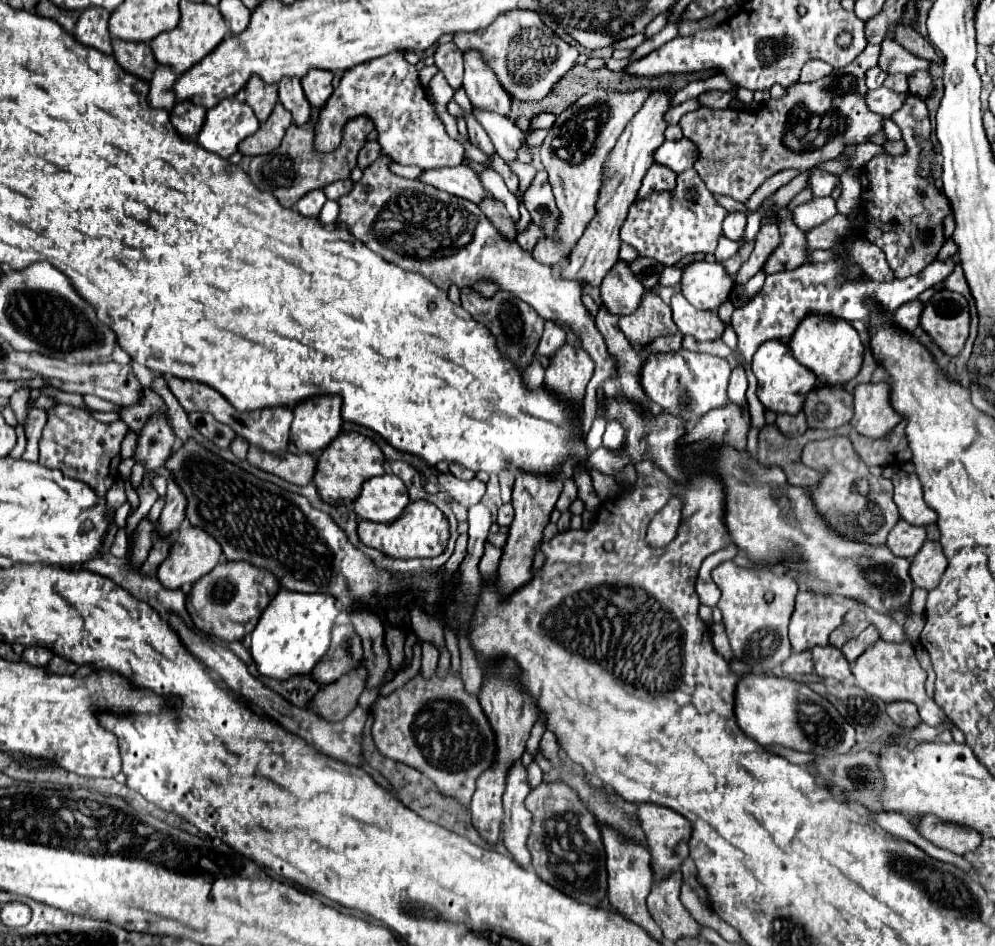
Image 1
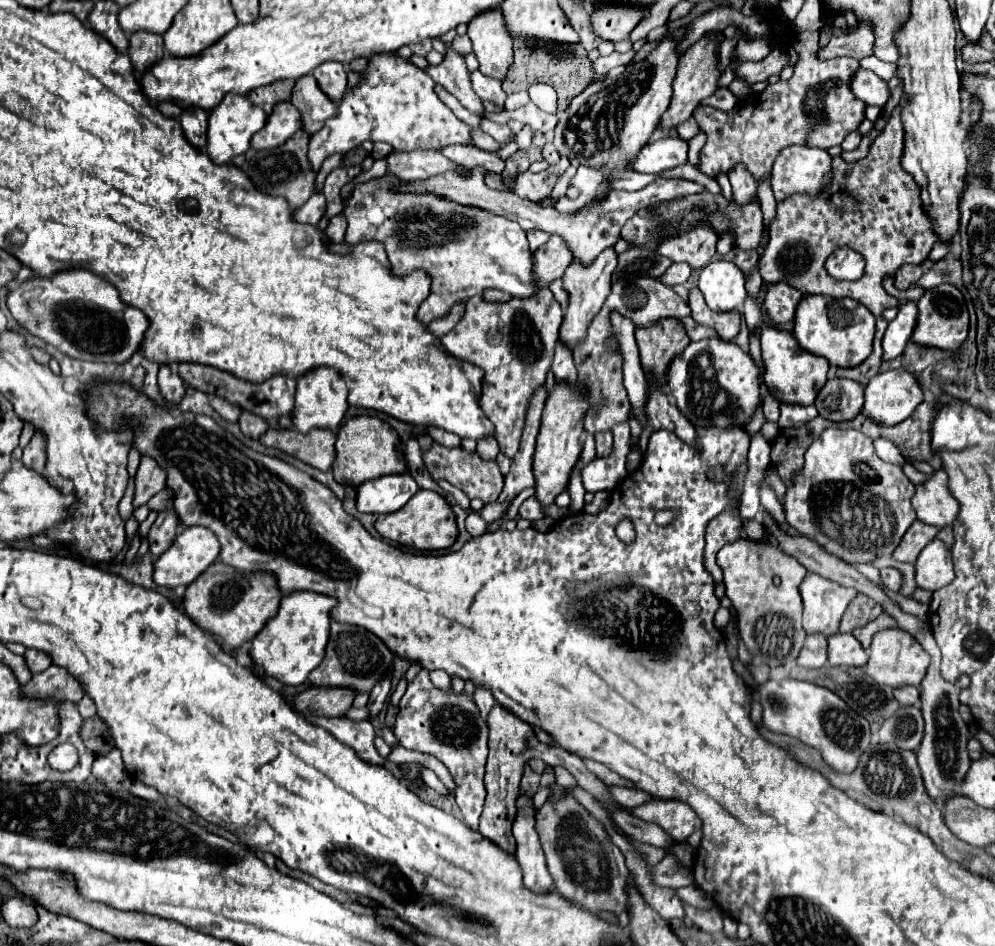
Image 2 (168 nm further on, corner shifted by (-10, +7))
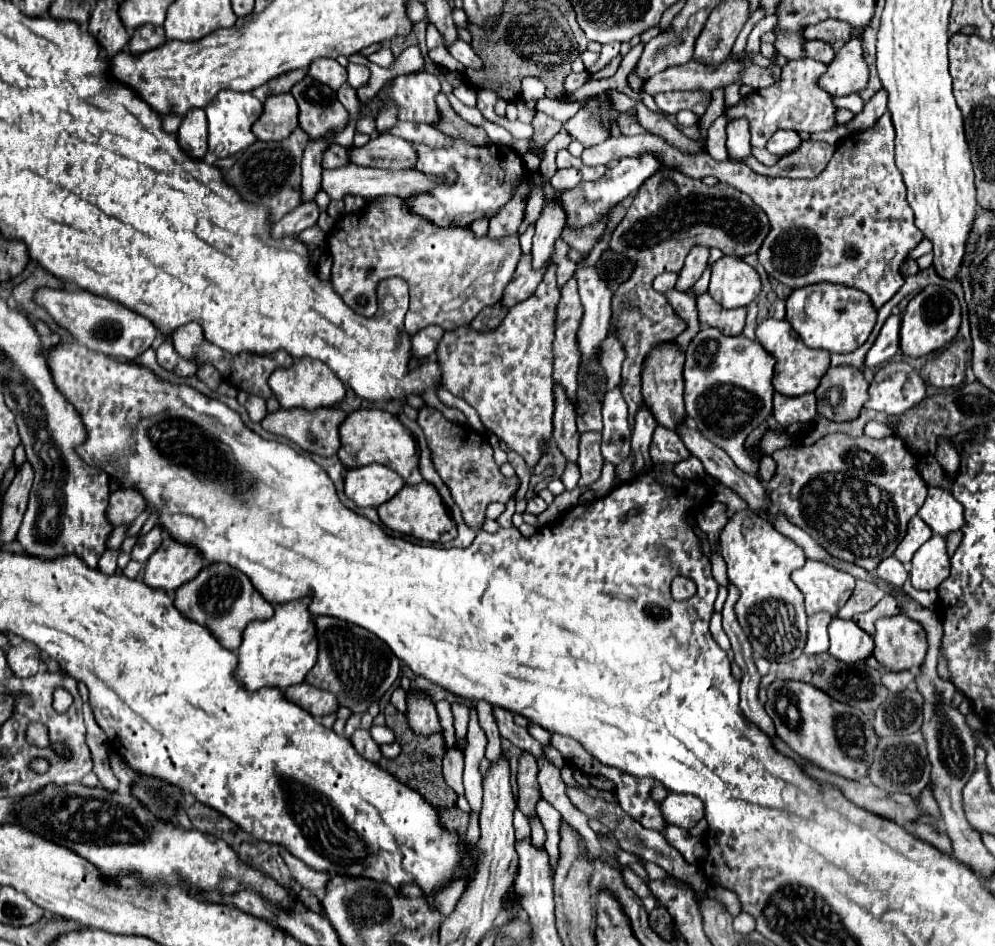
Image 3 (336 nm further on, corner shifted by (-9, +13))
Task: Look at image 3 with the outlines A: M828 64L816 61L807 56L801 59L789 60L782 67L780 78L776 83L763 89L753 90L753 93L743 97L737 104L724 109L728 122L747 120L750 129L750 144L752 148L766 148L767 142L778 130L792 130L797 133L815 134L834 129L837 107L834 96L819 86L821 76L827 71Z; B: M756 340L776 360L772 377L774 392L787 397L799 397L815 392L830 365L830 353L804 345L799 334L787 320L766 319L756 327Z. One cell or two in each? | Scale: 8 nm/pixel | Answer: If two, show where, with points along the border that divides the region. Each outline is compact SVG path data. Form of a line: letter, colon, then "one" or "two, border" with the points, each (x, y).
A: one
B: one

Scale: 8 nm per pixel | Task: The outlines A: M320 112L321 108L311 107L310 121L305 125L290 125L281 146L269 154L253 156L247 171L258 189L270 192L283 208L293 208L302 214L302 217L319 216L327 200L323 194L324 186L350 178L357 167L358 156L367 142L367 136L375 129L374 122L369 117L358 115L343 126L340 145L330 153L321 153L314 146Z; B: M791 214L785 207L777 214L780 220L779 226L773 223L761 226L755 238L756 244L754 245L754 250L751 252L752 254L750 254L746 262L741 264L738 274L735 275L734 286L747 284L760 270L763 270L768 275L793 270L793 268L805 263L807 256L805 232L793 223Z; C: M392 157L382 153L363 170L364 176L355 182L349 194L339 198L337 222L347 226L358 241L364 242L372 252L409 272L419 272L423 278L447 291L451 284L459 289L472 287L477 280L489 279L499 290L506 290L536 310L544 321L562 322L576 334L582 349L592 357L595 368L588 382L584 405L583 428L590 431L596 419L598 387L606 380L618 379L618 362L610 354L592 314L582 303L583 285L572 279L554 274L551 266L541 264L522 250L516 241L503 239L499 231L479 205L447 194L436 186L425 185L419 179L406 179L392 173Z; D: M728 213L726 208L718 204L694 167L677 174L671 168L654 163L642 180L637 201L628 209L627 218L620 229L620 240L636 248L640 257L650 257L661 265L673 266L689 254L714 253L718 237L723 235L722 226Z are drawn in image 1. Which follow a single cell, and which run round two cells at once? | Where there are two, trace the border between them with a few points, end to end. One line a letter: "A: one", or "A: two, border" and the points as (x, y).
A: two, border (322, 189), (318, 188), (307, 192), (293, 207)
B: two, border (779, 226), (780, 243), (769, 254), (763, 264), (763, 269)
C: one
D: two, border (677, 174), (671, 189), (657, 190), (646, 197), (637, 199)

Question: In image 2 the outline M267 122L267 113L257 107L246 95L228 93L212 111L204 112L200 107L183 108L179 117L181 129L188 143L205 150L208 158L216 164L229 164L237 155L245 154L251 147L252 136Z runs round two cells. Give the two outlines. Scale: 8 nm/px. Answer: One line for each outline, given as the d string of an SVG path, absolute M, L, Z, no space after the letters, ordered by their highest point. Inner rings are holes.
M228 93L212 111L209 111L205 152L216 164L229 164L237 155L245 154L251 147L252 136L267 122L267 113L257 107L246 95Z
M200 107L183 108L182 116L179 117L185 139L197 149L205 150L206 148L208 117L209 112L204 112L204 109Z

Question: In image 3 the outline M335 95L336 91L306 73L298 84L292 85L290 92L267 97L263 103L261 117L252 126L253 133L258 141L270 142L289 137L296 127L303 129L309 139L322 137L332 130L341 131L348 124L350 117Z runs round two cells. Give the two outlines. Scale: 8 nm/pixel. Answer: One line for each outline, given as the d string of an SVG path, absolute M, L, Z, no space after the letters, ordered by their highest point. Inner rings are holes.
M309 74L292 85L290 93L298 104L298 127L309 139L322 137L332 130L341 131L348 124L349 113L335 97L336 91Z
M290 92L270 95L263 103L263 113L252 126L258 141L281 141L298 127L298 104Z

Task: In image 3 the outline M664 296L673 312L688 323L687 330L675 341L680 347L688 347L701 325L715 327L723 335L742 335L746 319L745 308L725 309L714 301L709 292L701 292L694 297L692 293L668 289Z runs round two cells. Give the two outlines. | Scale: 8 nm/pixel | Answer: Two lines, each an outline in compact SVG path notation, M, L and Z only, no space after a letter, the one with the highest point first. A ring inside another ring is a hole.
M668 289L665 291L665 300L669 302L669 306L673 308L673 312L684 322L688 323L688 328L675 341L682 348L688 347L688 343L695 337L700 330L700 321L696 309L696 301L694 295L688 292L681 292L678 289Z
M709 292L695 296L696 309L701 325L715 327L723 335L742 335L745 325L745 308L725 309L714 301Z

